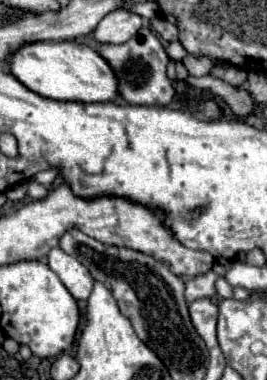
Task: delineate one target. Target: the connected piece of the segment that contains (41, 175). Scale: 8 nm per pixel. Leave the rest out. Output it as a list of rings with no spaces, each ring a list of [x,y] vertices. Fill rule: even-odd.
[[[44,170],[44,172],[38,172],[32,180],[36,180],[36,182],[42,184],[42,186],[46,186],[48,190],[52,190],[52,184],[54,184],[54,180],[56,180],[56,170]]]

